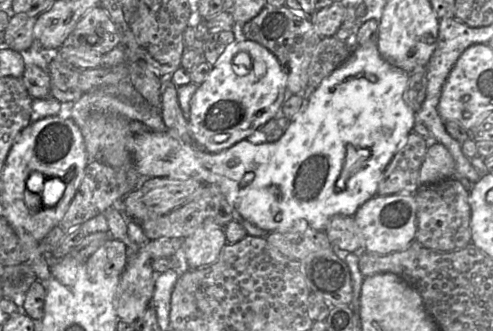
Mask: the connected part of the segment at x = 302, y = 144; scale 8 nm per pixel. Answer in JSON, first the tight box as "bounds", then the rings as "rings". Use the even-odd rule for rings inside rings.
{"bounds":[134,45,417,233],"rings":[[[355,45],[350,57],[322,81],[309,100],[305,99],[302,110],[279,140],[253,144],[244,139],[217,153],[191,147],[167,131],[147,131],[135,136],[134,163],[138,172],[146,177],[193,178],[217,185],[237,215],[266,232],[285,233],[307,228],[324,231],[331,217],[354,216],[363,203],[378,195],[377,189],[384,170],[413,132],[417,121],[417,113],[404,99],[408,81],[409,73],[387,62],[377,45]],[[347,144],[369,149],[370,157],[347,180],[346,188],[342,190],[337,188],[336,182],[345,163]]]}

